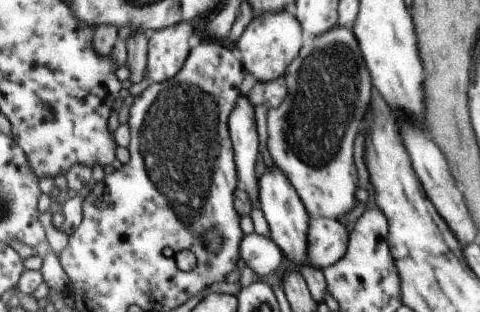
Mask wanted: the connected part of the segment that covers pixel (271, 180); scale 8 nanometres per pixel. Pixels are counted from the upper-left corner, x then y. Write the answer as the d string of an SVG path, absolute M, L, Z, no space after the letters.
M272 165L271 168L266 167L266 171L262 171L262 175L257 177L257 185L257 205L270 229L270 239L281 249L281 253L288 261L292 261L297 267L308 265L306 247L308 246L309 217L293 185L289 183L288 177L276 165Z

